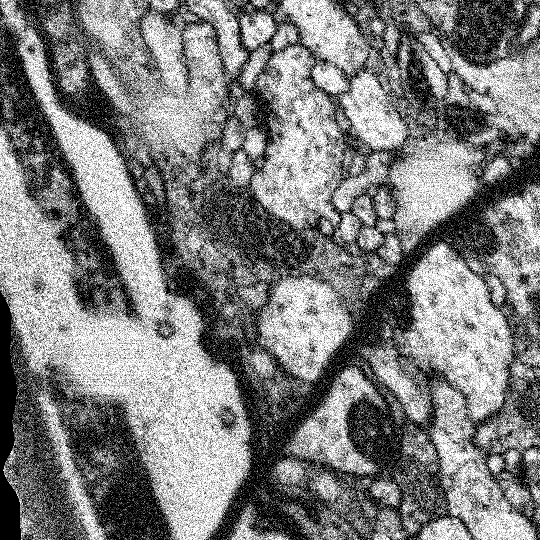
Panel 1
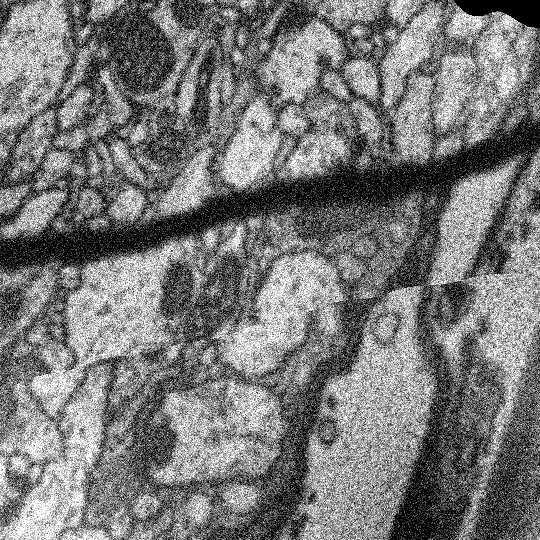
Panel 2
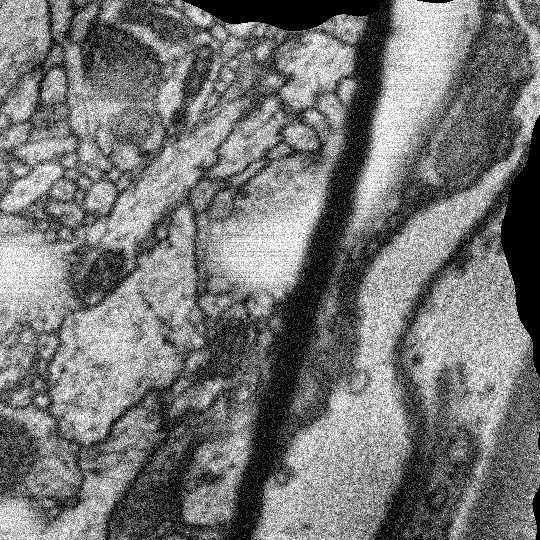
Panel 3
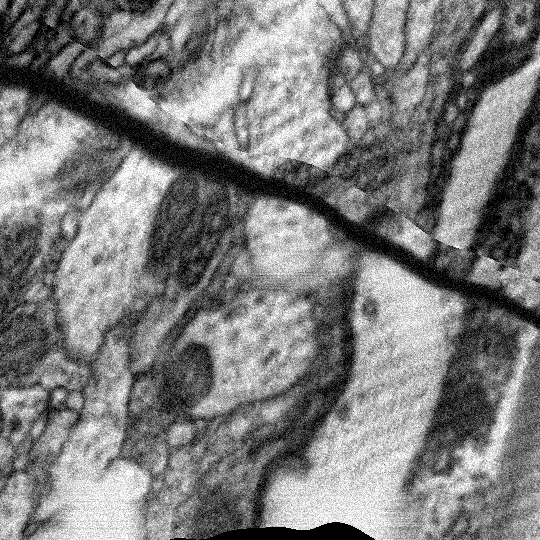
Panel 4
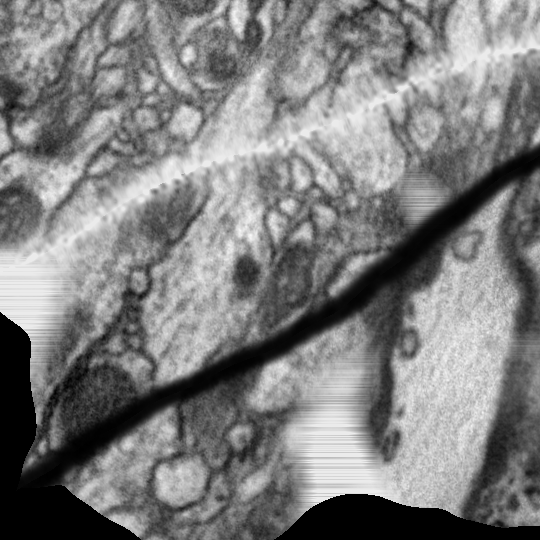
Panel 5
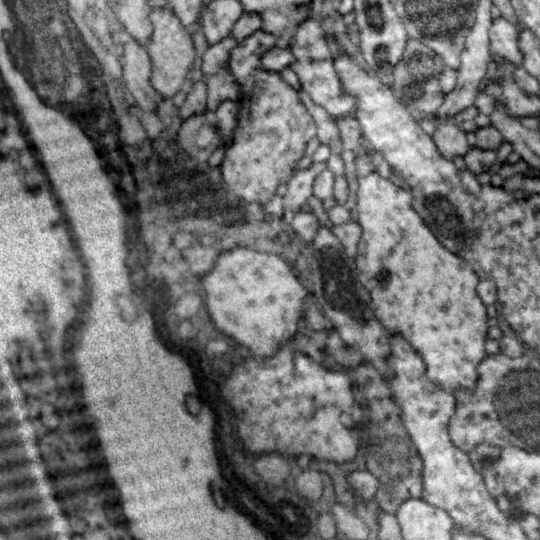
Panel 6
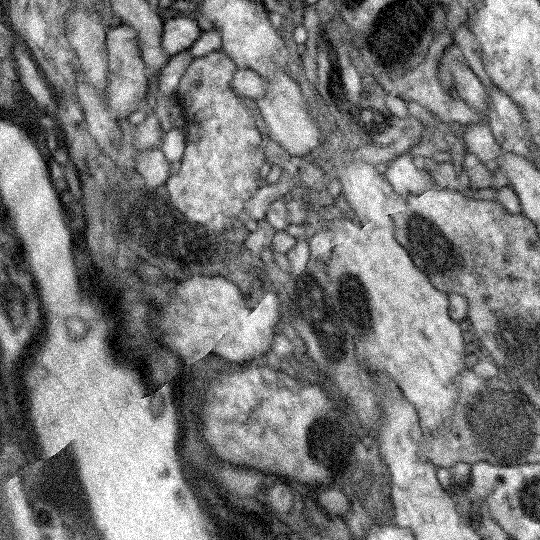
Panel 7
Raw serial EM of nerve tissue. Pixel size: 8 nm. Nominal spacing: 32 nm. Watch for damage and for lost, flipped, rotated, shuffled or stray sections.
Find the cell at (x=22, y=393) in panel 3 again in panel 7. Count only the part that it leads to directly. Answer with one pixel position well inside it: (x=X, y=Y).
(x=487, y=369)

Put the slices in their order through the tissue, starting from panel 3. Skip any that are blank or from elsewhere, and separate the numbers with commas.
3, 6, 5, 2, 7, 1, 4

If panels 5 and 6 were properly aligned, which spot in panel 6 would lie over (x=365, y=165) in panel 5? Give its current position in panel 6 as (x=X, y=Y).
(x=262, y=173)

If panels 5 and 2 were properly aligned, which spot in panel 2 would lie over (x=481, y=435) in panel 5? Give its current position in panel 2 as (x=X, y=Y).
(x=389, y=522)

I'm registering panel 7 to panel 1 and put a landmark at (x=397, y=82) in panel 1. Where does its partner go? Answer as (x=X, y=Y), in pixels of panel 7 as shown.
(x=317, y=89)

